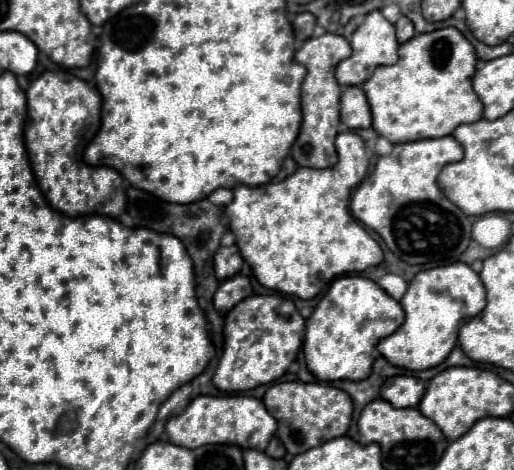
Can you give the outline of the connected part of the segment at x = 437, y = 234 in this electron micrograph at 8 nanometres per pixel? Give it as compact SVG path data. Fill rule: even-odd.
M451 135L393 145L393 151L381 157L373 173L355 189L351 199L353 217L379 233L387 247L411 265L447 265L457 261L471 241L473 219L445 197L437 185L437 175L447 163L461 159L463 147Z

